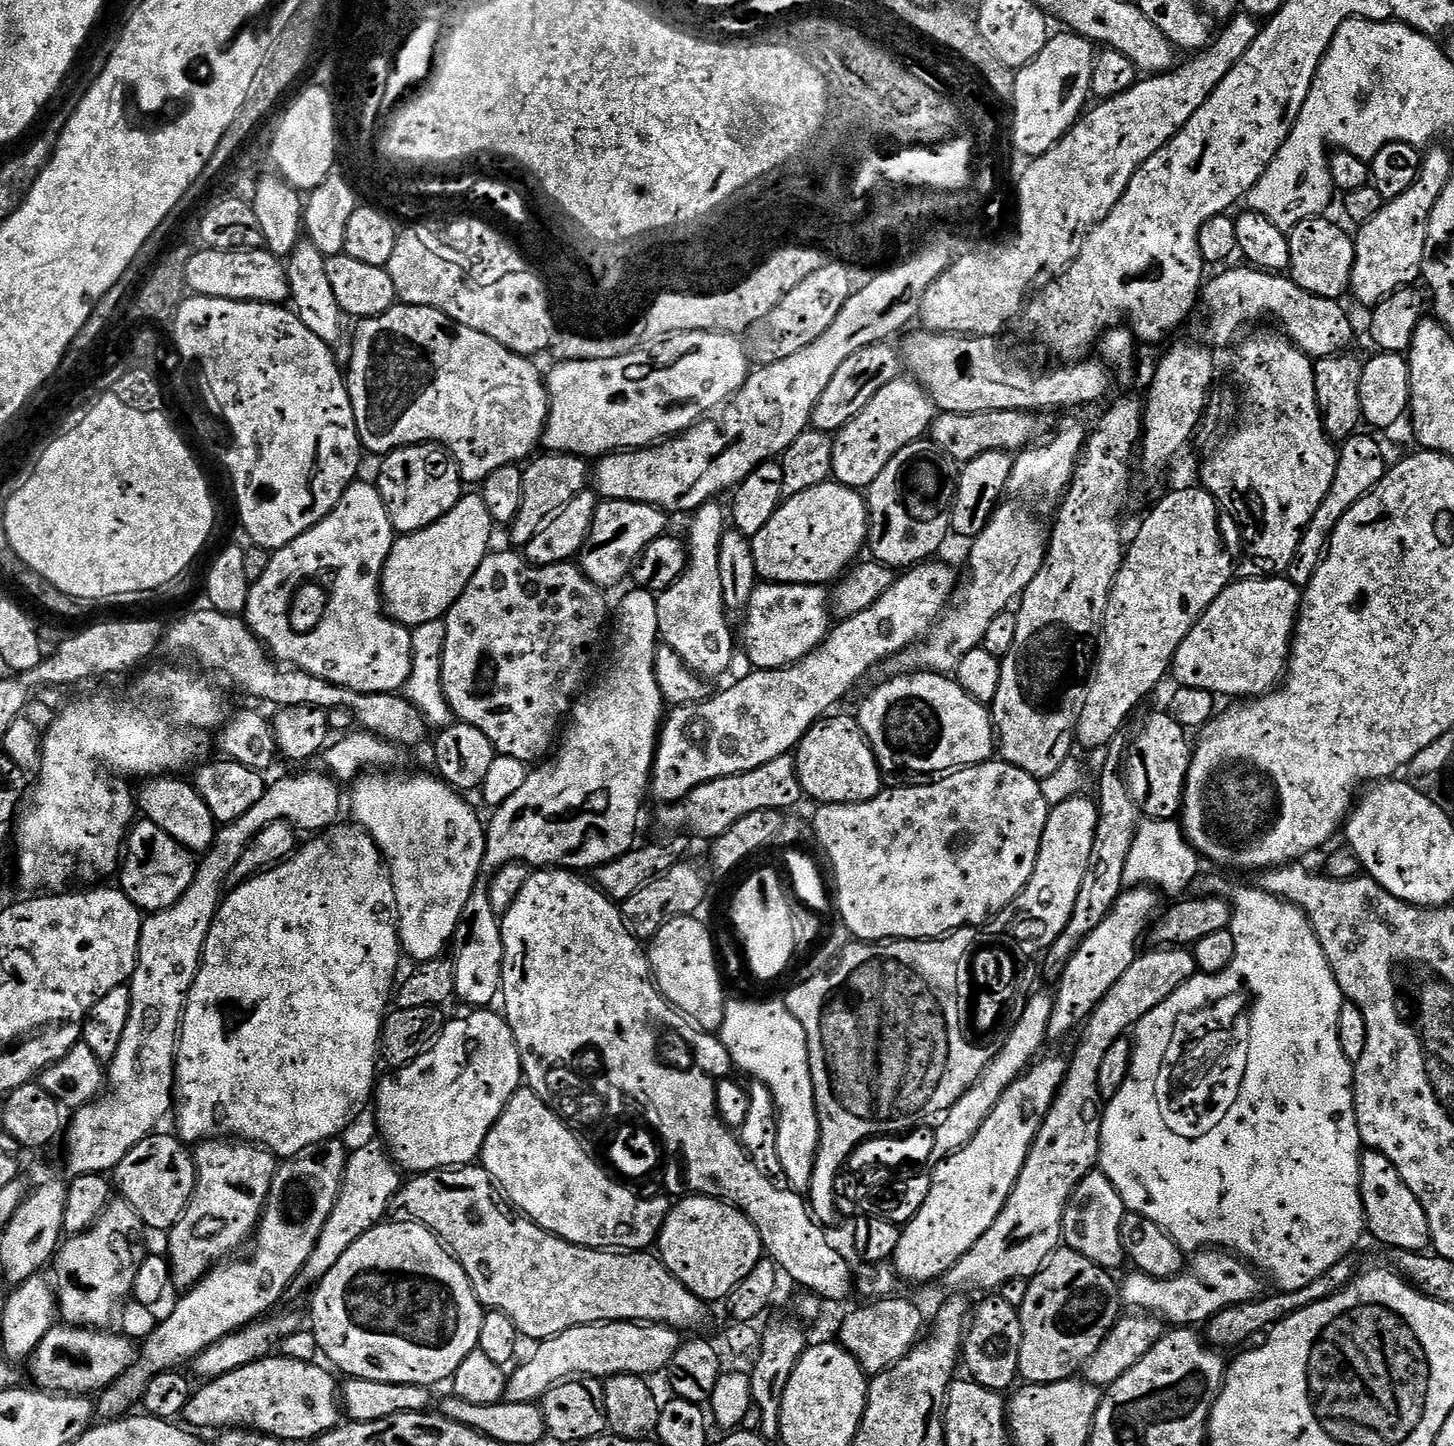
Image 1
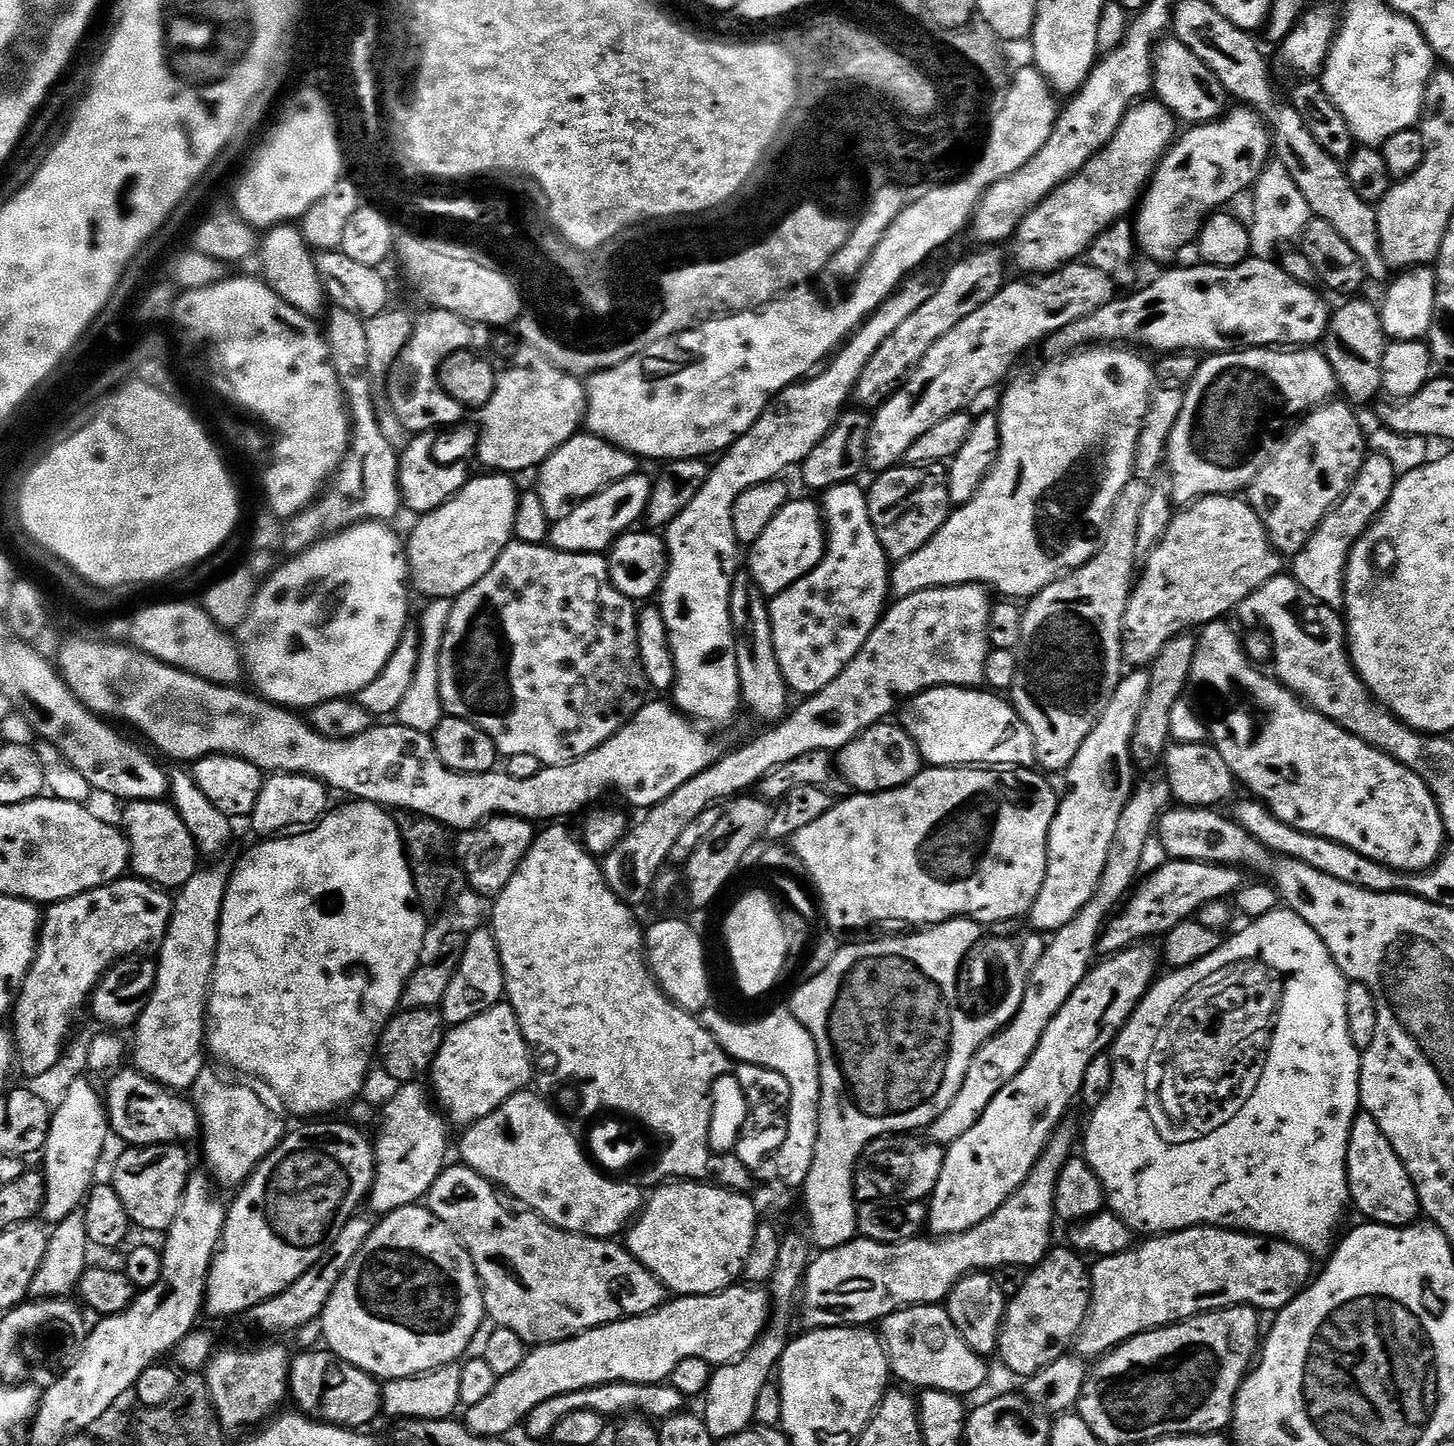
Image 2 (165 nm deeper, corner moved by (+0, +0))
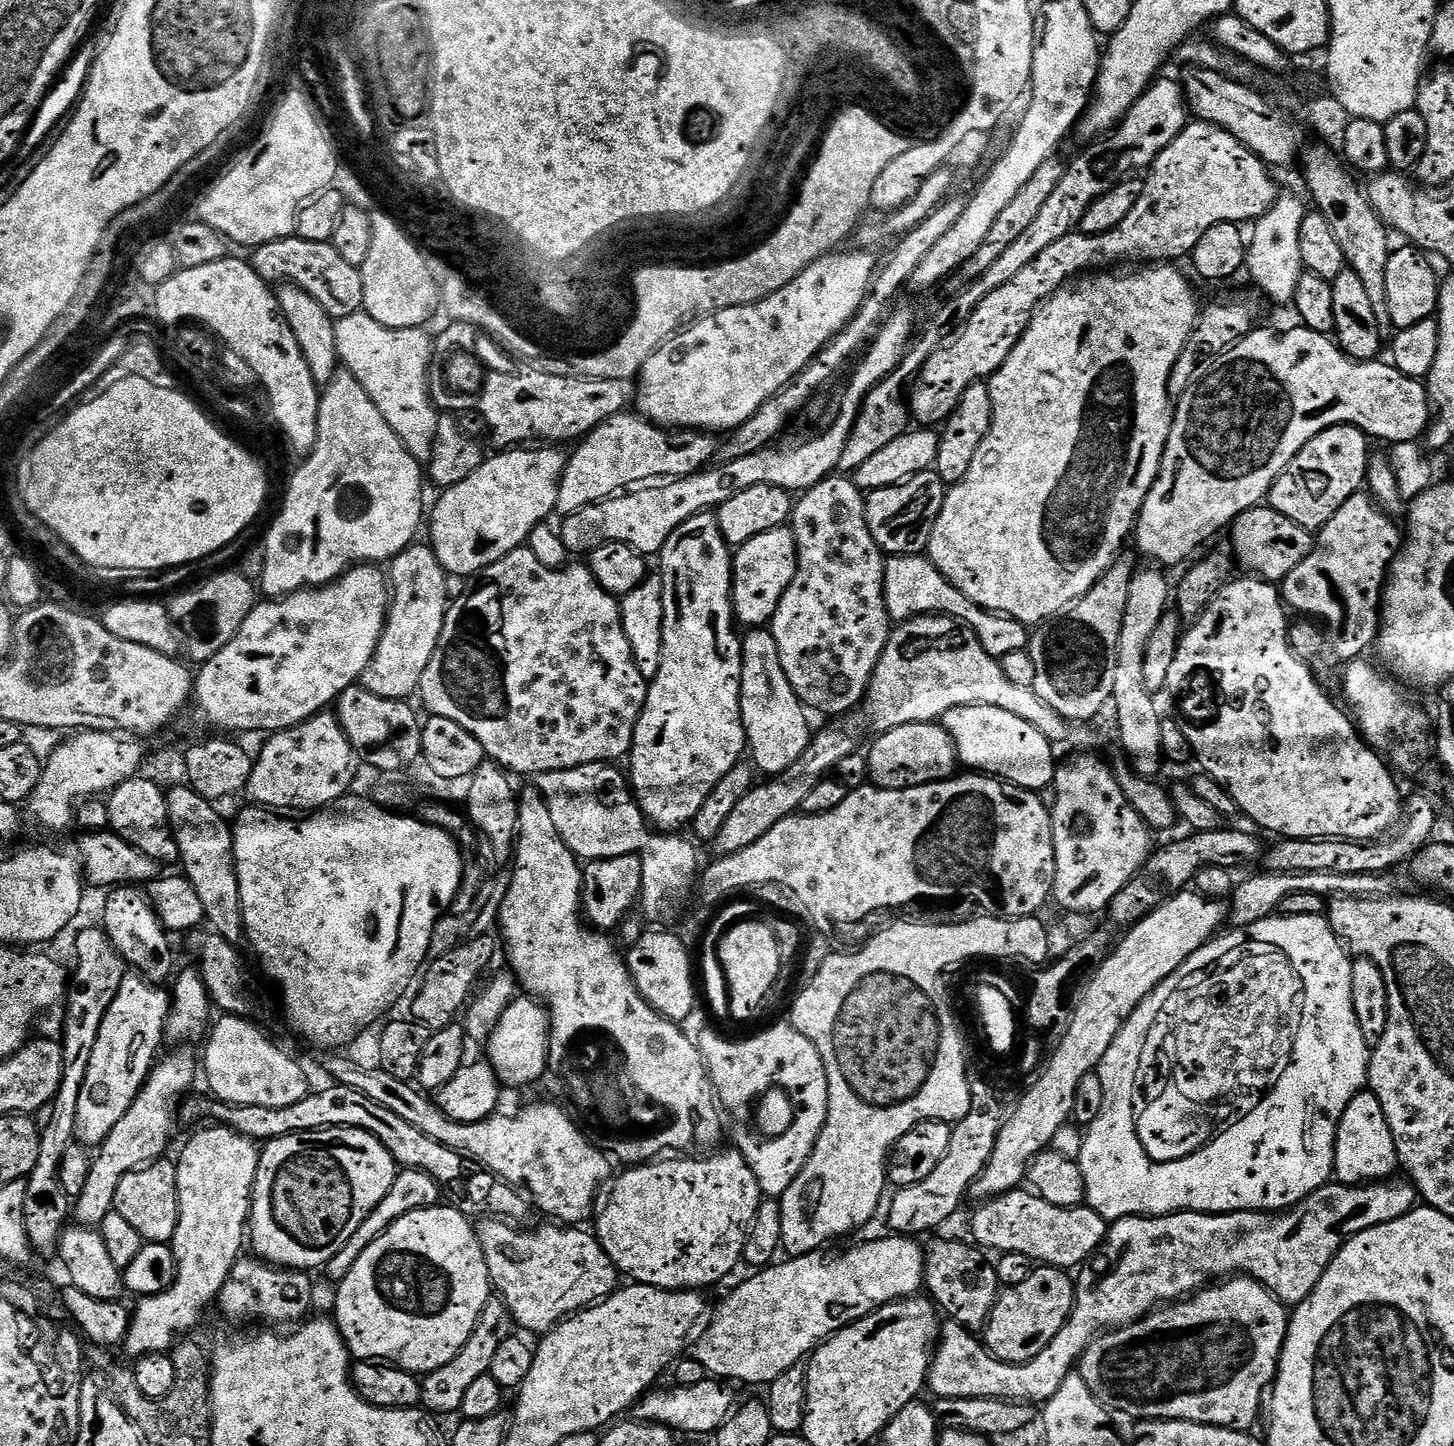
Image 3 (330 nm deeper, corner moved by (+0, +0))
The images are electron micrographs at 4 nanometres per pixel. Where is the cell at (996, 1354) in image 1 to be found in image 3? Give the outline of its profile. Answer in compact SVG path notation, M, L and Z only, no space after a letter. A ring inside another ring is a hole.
M932 1240L928 1248L926 1244L924 1288L947 1319L958 1322L963 1328L980 1330L988 1323L988 1315L992 1313L1002 1285L995 1263L989 1260L988 1264L984 1257L987 1255L979 1247L968 1244L963 1244L960 1240Z

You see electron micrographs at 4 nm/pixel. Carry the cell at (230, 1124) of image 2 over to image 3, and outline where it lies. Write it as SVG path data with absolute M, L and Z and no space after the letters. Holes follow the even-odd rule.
M227 1014L219 1017L221 1020L211 1025L207 1033L208 1045L202 1052L202 1072L208 1075L207 1091L215 1099L226 1104L241 1104L242 1106L270 1106L281 1108L282 1106L294 1106L294 1102L302 1102L310 1091L308 1076L304 1068L292 1056L287 1056L274 1041L268 1040L268 1036L260 1028L252 1025L251 1019L242 1016L230 1016Z

